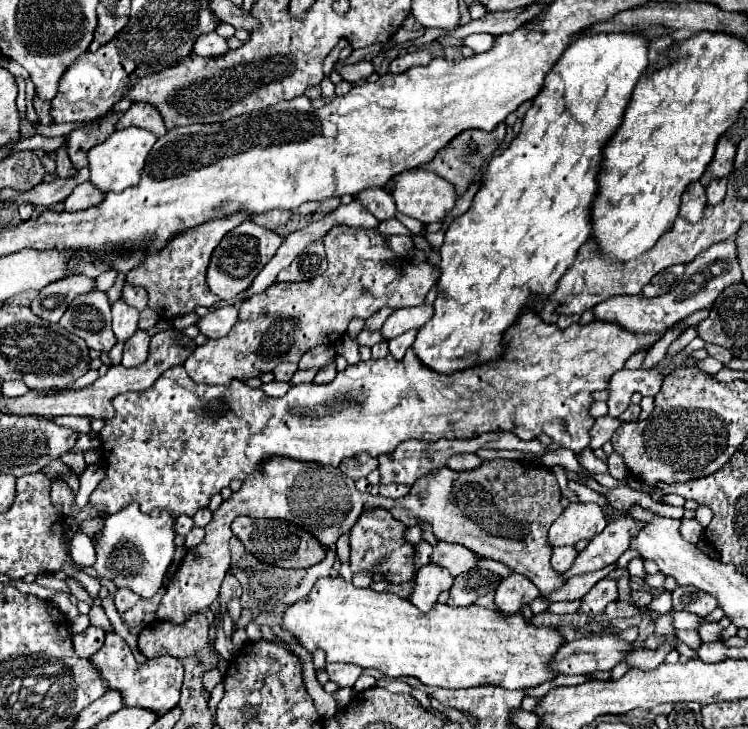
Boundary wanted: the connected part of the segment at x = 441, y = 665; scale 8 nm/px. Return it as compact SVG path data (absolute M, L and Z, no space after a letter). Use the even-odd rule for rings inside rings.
M341 576L319 578L313 590L299 602L287 606L281 616L281 628L297 638L307 652L323 650L327 662L351 662L357 660L361 668L375 668L391 678L415 676L425 686L439 688L471 688L483 684L503 686L507 690L523 690L555 678L549 670L549 660L563 644L561 634L555 628L535 628L525 624L521 614L503 616L495 610L481 606L449 606L433 604L431 612L419 612L407 598L391 592L375 592L371 588L355 588Z

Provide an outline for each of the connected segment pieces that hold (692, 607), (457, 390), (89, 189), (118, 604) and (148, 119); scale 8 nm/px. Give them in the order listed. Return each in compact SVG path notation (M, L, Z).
M677 586L673 590L673 608L687 610L697 616L709 616L717 608L715 596L709 596L693 586Z
M529 310L529 312L521 314L519 320L505 332L505 336L503 336L503 342L507 346L505 354L501 358L493 360L493 362L483 362L483 364L477 364L477 366L453 372L453 374L439 374L439 372L431 370L431 368L427 368L417 358L413 348L409 348L409 352L405 354L403 360L395 360L393 356L385 356L381 360L373 360L371 358L367 362L359 362L359 364L349 366L345 372L337 372L335 380L329 382L329 384L311 382L311 384L293 386L293 388L289 388L289 392L283 398L271 398L263 390L249 388L245 382L239 382L239 380L233 380L233 384L229 388L225 388L225 386L203 386L203 384L199 386L199 384L193 384L193 380L189 378L189 374L185 372L183 366L177 366L177 368L171 368L169 372L161 374L161 378L151 388L147 388L145 392L127 392L127 394L119 394L117 398L113 398L115 418L103 420L105 426L99 432L102 452L105 454L102 457L107 462L105 478L97 484L97 488L89 496L89 502L93 506L97 506L97 508L103 508L107 514L117 512L121 506L125 506L129 502L137 502L143 512L151 512L155 508L161 508L161 510L169 512L169 516L173 516L173 518L177 518L181 514L193 516L199 508L207 508L209 498L213 494L219 494L225 486L229 486L229 482L233 478L245 480L249 474L259 472L263 462L265 462L265 458L269 460L273 456L279 456L279 458L293 458L293 460L299 460L299 462L317 462L317 464L339 466L343 460L349 460L349 458L353 458L353 456L357 456L361 452L369 452L369 456L373 456L373 458L377 458L381 454L387 454L387 452L393 452L393 448L397 448L397 444L401 444L405 440L411 440L411 438L435 442L435 440L441 440L441 438L449 438L449 440L451 438L473 438L473 436L479 436L483 432L507 430L507 432L513 432L515 436L519 436L521 440L533 440L539 434L547 434L547 436L551 436L553 444L569 448L569 450L573 450L579 456L589 446L587 430L593 424L593 418L589 416L589 406L593 404L591 392L605 390L609 376L613 372L621 370L625 360L633 352L637 352L639 348L645 348L645 346L653 346L659 338L661 338L661 334L655 334L655 332L653 334L631 334L631 332L625 332L623 328L619 328L617 324L609 324L609 322L589 322L585 326L571 324L569 328L559 330L555 324L545 324L535 312Z
M85 182L85 184L79 184L73 190L73 194L65 200L65 210L67 212L79 212L85 208L97 206L101 200L103 200L103 192L97 190L91 182Z
M127 588L117 590L117 594L115 594L115 608L117 608L117 612L119 612L119 614L123 614L125 610L133 608L137 600L139 600L139 596L137 596L137 594L133 594L133 592L129 592Z
M133 102L131 108L117 122L117 130L129 128L129 126L145 128L145 130L153 132L155 136L163 136L167 132L167 128L161 120L161 114L157 110L153 110L151 104L145 104L145 102Z

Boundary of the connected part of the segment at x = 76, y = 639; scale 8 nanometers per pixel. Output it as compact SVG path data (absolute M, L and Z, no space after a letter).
M89 626L85 632L73 636L73 650L79 658L89 658L93 652L101 648L103 638L105 638L105 632L101 628Z

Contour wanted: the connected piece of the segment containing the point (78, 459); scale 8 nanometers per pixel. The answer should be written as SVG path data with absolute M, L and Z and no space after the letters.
M77 452L77 454L65 454L63 458L61 458L77 476L81 476L83 474L83 470L85 470L85 460L83 460L83 454L81 452Z

